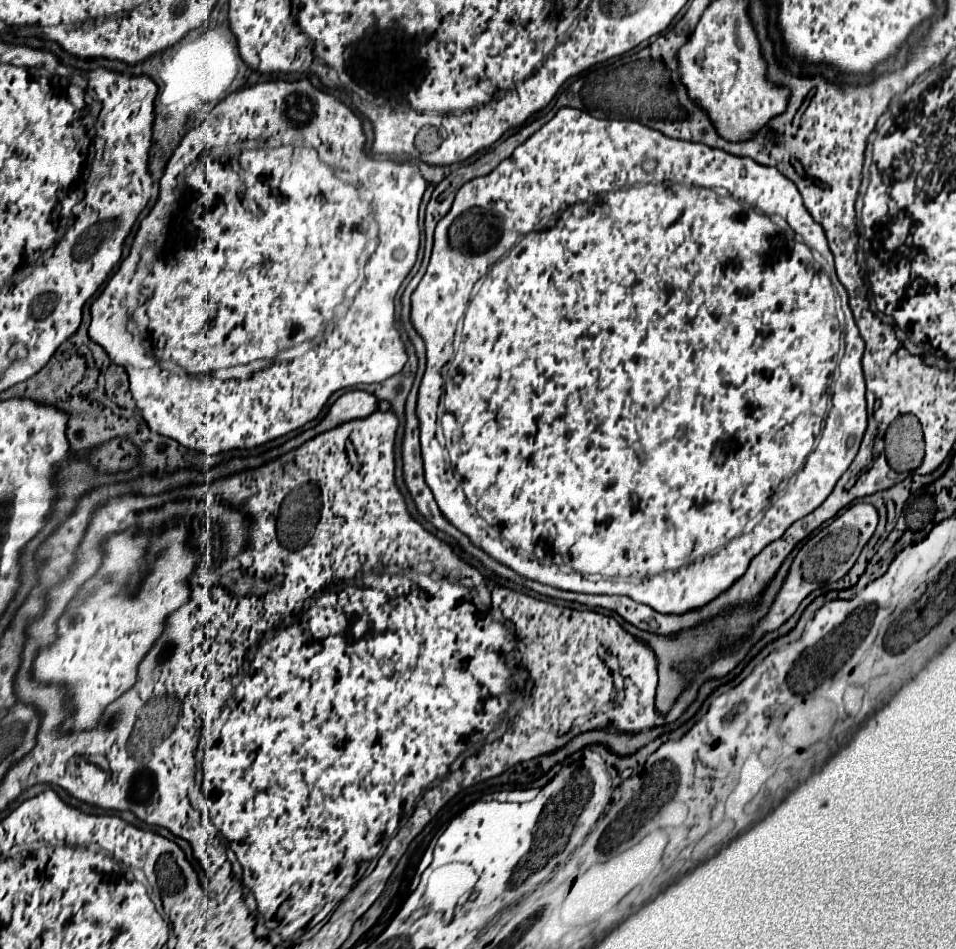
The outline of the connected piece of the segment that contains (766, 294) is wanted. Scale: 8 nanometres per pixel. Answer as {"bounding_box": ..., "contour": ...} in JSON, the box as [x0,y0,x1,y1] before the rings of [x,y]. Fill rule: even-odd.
{"bounding_box":[411,107,867,613],"contour":[[[563,107],[489,175],[467,181],[457,191],[451,211],[441,217],[435,227],[429,267],[411,295],[411,325],[426,347],[426,369],[416,408],[424,478],[443,517],[491,559],[525,579],[577,593],[627,595],[633,597],[633,601],[651,605],[659,613],[685,613],[709,603],[725,591],[745,573],[753,555],[769,541],[781,537],[793,521],[809,515],[829,497],[839,477],[855,459],[867,429],[865,377],[861,367],[865,343],[853,321],[847,291],[839,283],[825,231],[807,213],[793,181],[785,179],[775,167],[765,167],[749,157],[735,157],[703,143],[669,139],[639,121],[595,119],[581,109]],[[543,217],[549,217],[549,225],[535,229]],[[483,275],[481,289],[469,301],[475,283]],[[461,317],[462,342],[452,359],[454,335]],[[450,360],[449,375],[444,383],[440,372]],[[442,387],[445,387],[445,411],[441,427],[445,447],[441,447],[435,437]],[[771,497],[779,499],[751,531],[745,531],[747,523],[771,503]]]}

